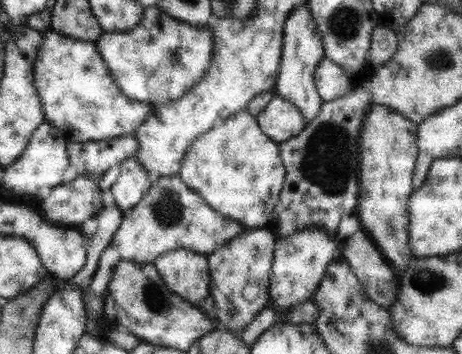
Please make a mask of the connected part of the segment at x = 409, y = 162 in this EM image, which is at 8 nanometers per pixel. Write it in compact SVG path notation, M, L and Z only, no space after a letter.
M375 103L366 112L359 130L360 191L355 217L398 273L407 268L413 257L409 248L407 224L409 195L414 190L412 175L418 156L417 128L411 120L391 107Z

